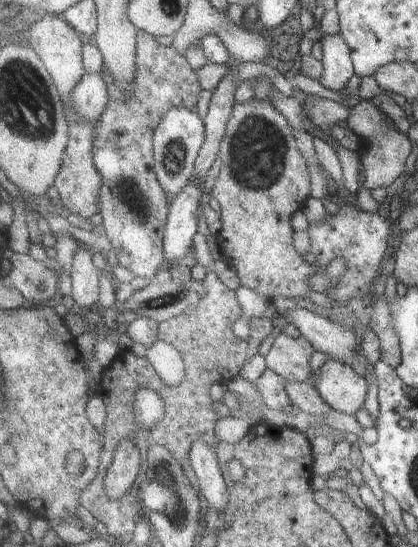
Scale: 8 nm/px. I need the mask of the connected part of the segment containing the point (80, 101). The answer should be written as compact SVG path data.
M100 73L86 74L70 95L74 113L78 113L82 121L88 119L94 123L107 111L109 100L108 83Z

